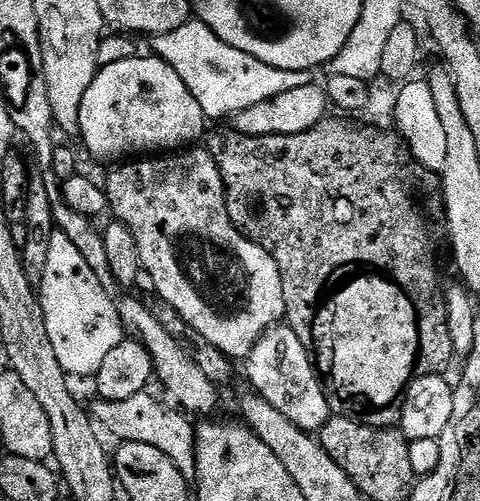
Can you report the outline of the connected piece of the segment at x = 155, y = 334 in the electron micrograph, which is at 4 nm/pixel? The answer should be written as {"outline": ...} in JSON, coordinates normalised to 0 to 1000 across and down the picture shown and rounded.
{"outline":[[[275,589],[252,595],[248,591],[240,599],[244,627],[256,645],[258,665],[294,691],[302,691],[323,733],[321,756],[340,764],[342,778],[367,798],[363,804],[383,824],[396,826],[400,832],[438,832],[446,824],[440,820],[456,806],[458,776],[444,762],[435,762],[435,754],[427,754],[427,745],[410,731],[410,723],[402,723],[402,715],[394,715],[385,707],[385,699],[377,699],[369,675],[356,673],[344,661],[344,651],[335,651],[335,643],[327,643],[327,635],[319,635],[319,627],[310,627],[304,605],[288,589]]]}

